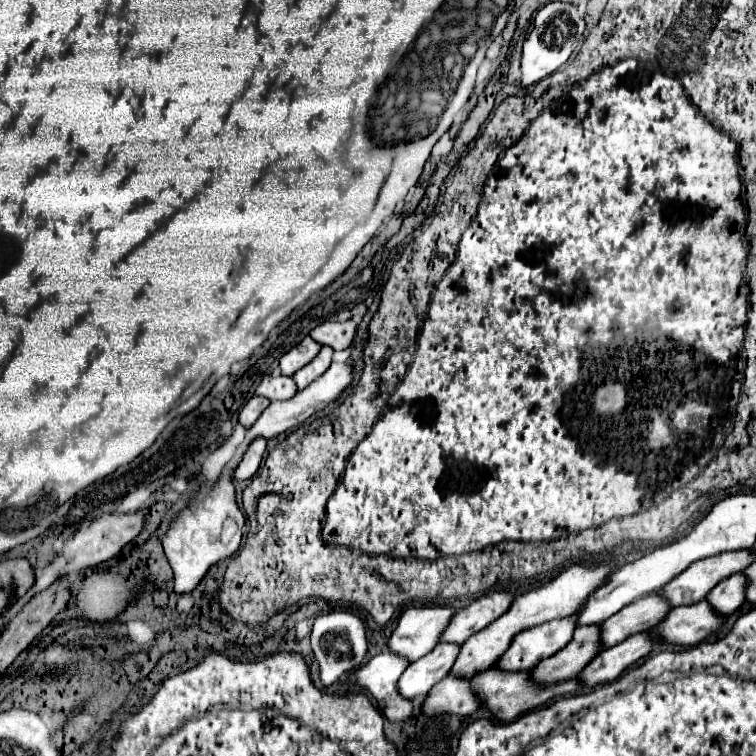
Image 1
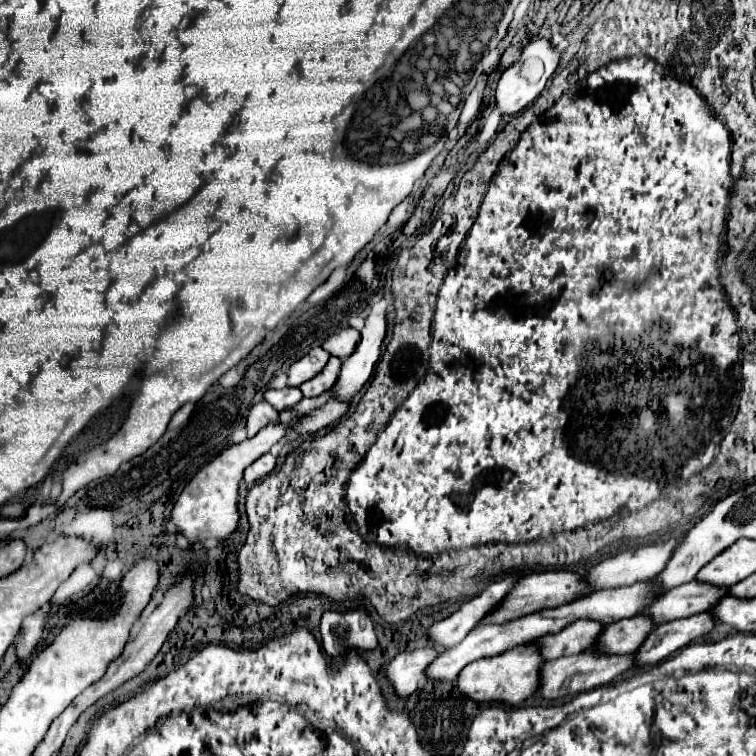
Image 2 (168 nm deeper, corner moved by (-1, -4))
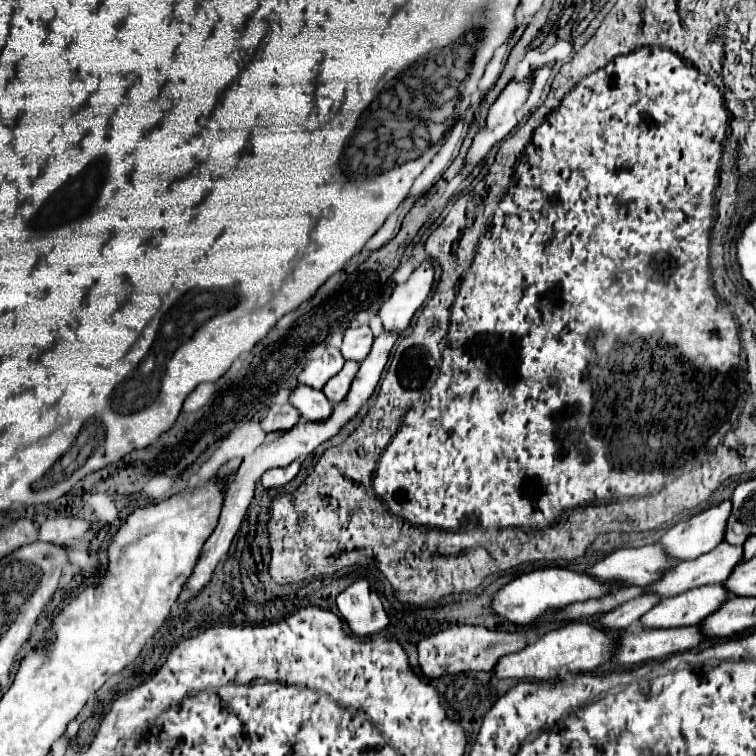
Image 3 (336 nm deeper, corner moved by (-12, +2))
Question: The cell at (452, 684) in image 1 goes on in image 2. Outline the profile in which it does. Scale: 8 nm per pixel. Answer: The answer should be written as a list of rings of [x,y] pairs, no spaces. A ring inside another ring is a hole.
[[[513,647],[501,655],[489,659],[477,659],[469,663],[457,677],[455,689],[471,701],[477,703],[505,703],[505,705],[519,705],[527,697],[531,697],[539,683],[539,665],[541,657],[537,655],[535,647]]]

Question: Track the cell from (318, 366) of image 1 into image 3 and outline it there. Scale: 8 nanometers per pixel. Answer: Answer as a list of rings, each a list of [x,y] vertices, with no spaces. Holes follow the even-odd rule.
[[[346,361],[344,369],[342,369],[336,377],[332,377],[332,381],[328,381],[328,385],[322,389],[324,395],[328,397],[328,401],[332,401],[332,403],[344,401],[344,397],[348,395],[350,383],[352,383],[352,379],[356,377],[356,373],[358,373],[358,363]]]

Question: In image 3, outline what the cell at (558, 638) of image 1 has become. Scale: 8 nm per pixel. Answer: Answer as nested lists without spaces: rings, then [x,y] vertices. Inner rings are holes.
[[[644,593],[642,597],[630,599],[626,603],[622,603],[620,607],[616,607],[614,611],[598,617],[598,625],[604,625],[606,629],[628,629],[632,623],[640,621],[640,617],[644,613],[648,613],[654,605],[658,605],[662,599],[656,593]]]

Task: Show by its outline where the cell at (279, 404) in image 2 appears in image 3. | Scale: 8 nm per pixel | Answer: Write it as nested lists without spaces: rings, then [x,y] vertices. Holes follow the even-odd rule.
[[[298,385],[290,397],[290,403],[300,411],[304,421],[322,423],[332,415],[334,405],[326,399],[322,391],[308,389],[306,385]]]

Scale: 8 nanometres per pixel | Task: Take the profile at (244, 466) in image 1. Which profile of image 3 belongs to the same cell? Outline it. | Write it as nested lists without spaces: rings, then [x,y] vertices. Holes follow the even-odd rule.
[[[292,463],[288,467],[276,467],[276,469],[268,469],[264,475],[262,475],[262,485],[266,489],[272,489],[272,487],[282,487],[286,483],[290,483],[298,471],[300,471],[300,463]]]

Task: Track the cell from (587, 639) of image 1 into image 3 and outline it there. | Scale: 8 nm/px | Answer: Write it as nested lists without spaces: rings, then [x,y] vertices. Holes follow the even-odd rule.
[[[722,583],[696,587],[688,593],[668,597],[660,605],[652,607],[642,617],[642,625],[648,629],[696,625],[698,621],[704,621],[708,615],[716,613],[730,597],[730,591]]]

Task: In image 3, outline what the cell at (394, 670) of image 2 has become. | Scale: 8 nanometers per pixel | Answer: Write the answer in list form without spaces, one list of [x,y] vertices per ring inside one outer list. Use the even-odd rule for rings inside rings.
[[[454,625],[450,629],[444,629],[436,635],[430,635],[418,643],[418,655],[420,655],[420,667],[426,677],[436,679],[448,673],[460,673],[460,671],[492,671],[500,657],[508,653],[522,651],[528,645],[528,637],[524,631],[492,631],[484,625]]]

